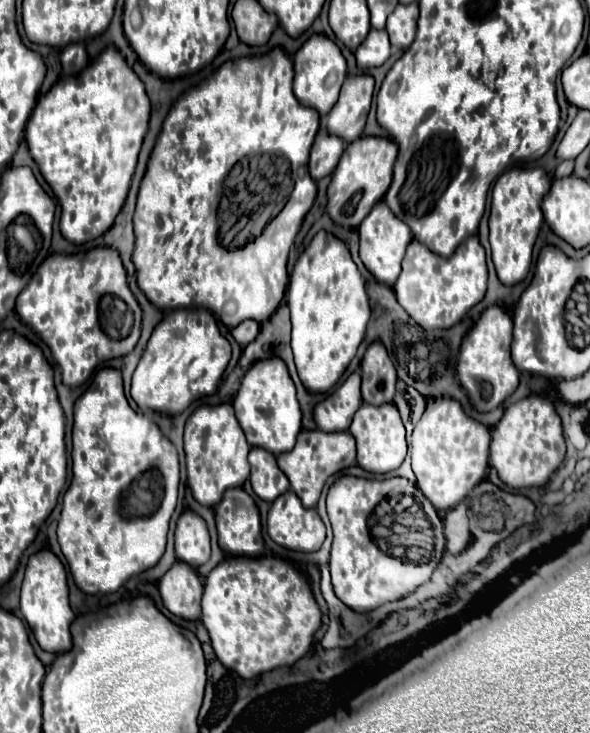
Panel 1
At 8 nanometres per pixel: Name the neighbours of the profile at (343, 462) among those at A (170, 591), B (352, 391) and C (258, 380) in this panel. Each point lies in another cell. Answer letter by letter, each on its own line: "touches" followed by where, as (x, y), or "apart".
A: apart
B: touches (331, 431)
C: touches (292, 447)

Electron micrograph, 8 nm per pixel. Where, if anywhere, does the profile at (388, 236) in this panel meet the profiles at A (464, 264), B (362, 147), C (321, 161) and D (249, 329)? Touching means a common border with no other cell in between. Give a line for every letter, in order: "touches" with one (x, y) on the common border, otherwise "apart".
A: touches (401, 262)
B: touches (369, 212)
C: apart
D: apart

